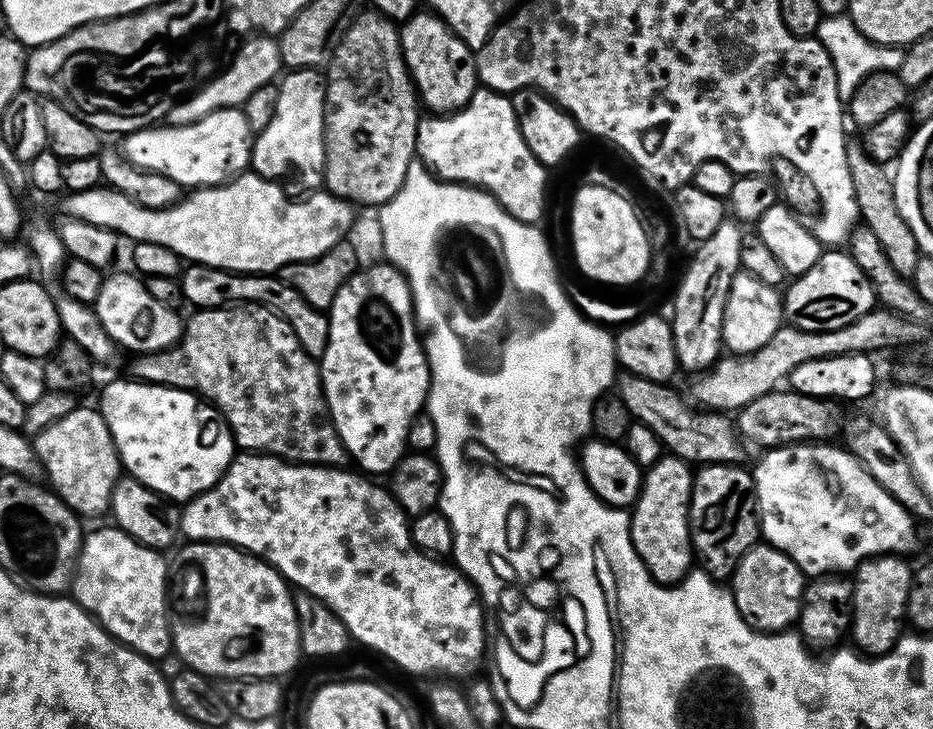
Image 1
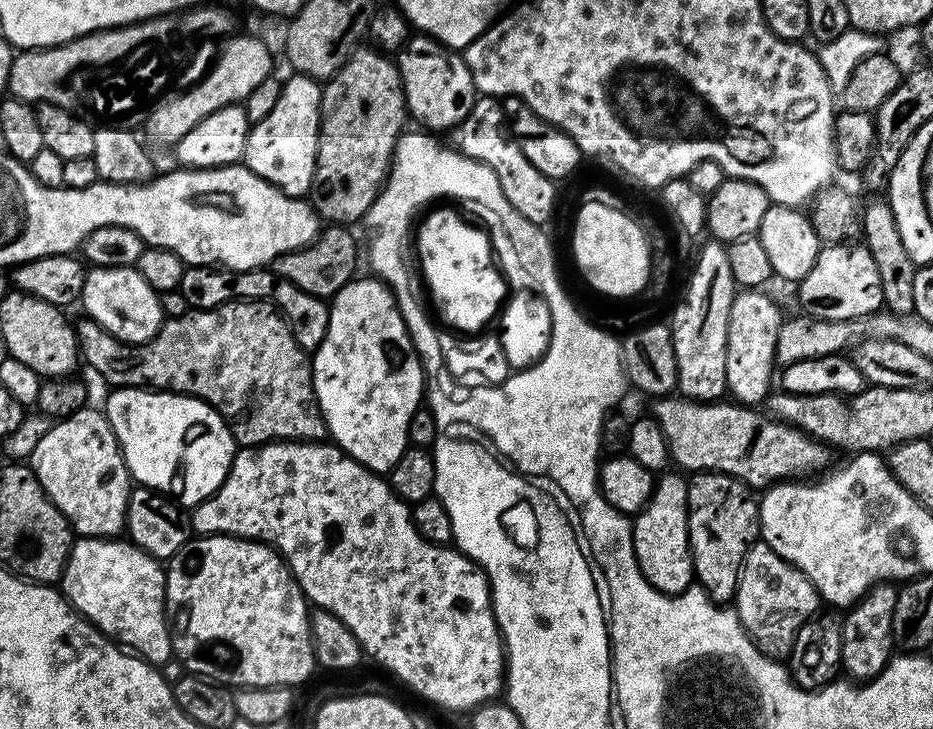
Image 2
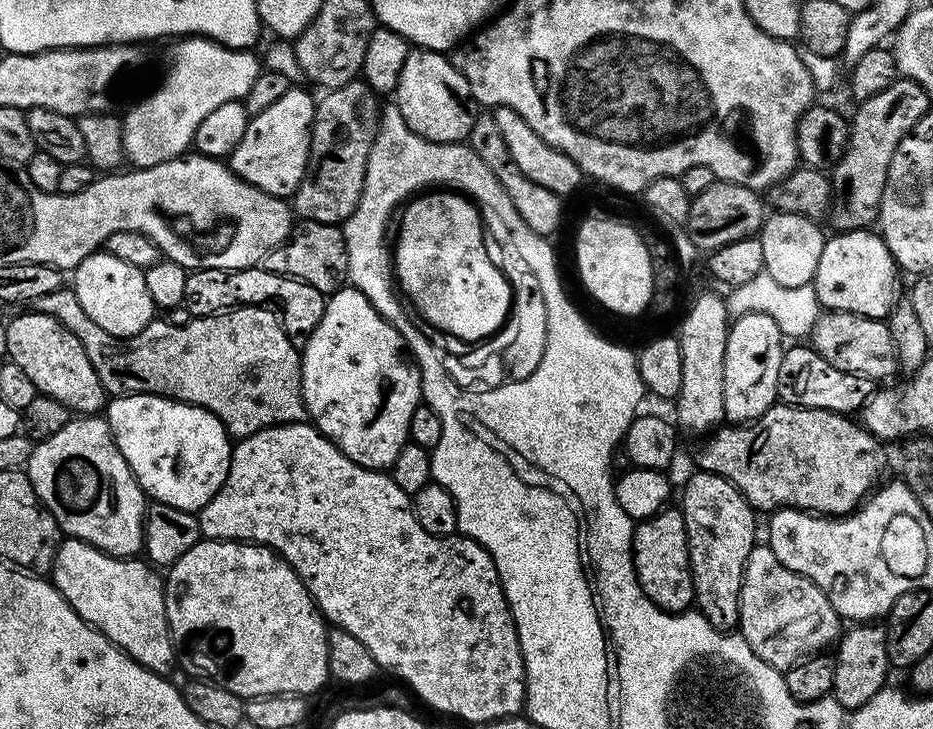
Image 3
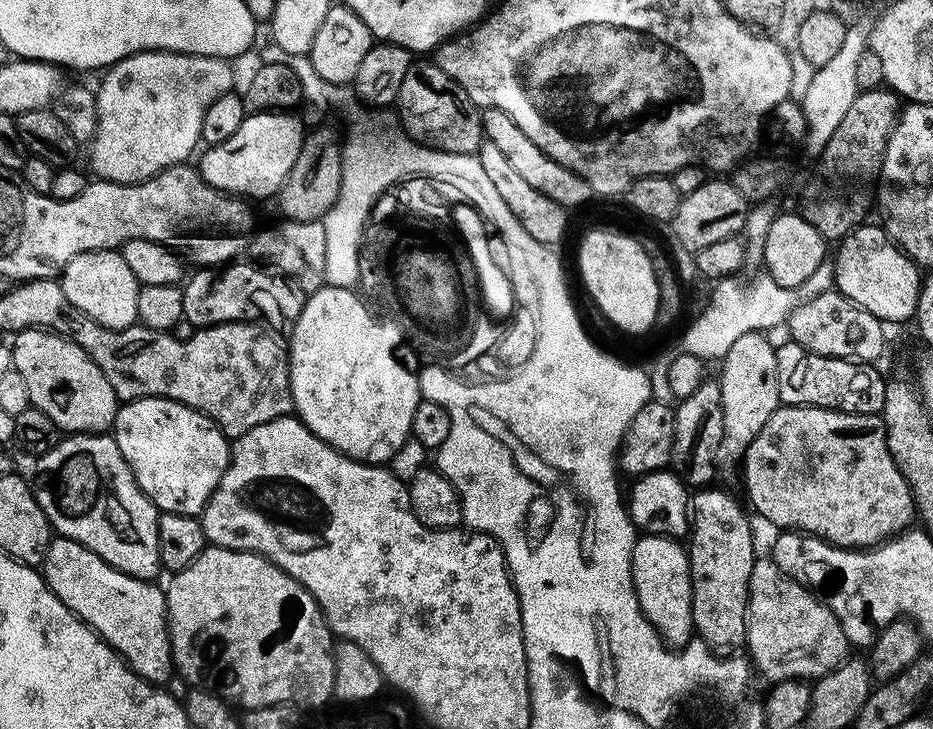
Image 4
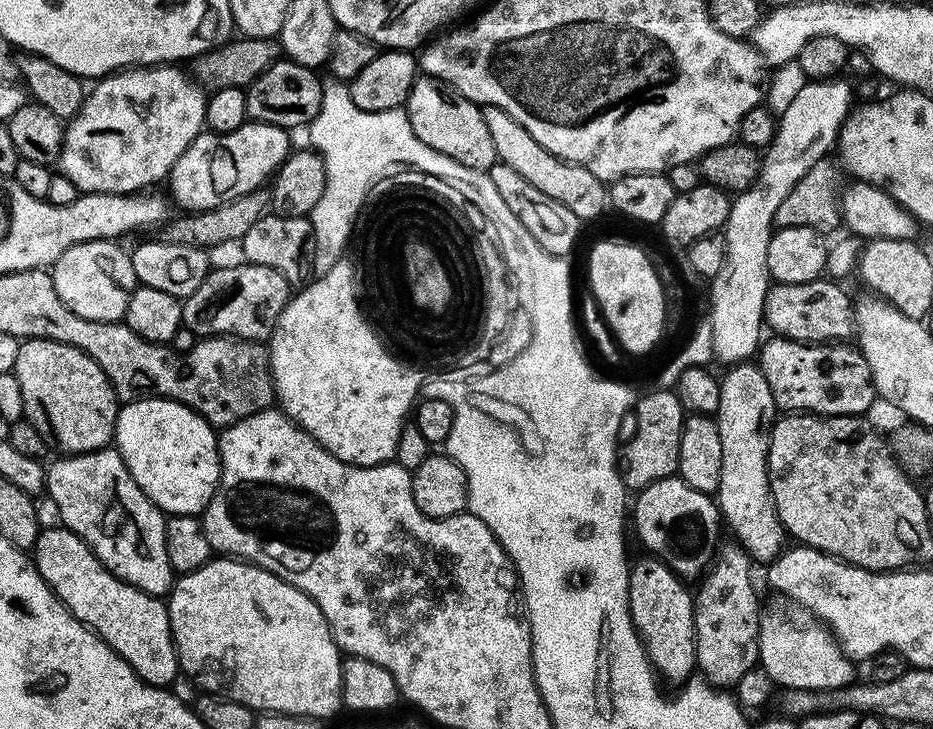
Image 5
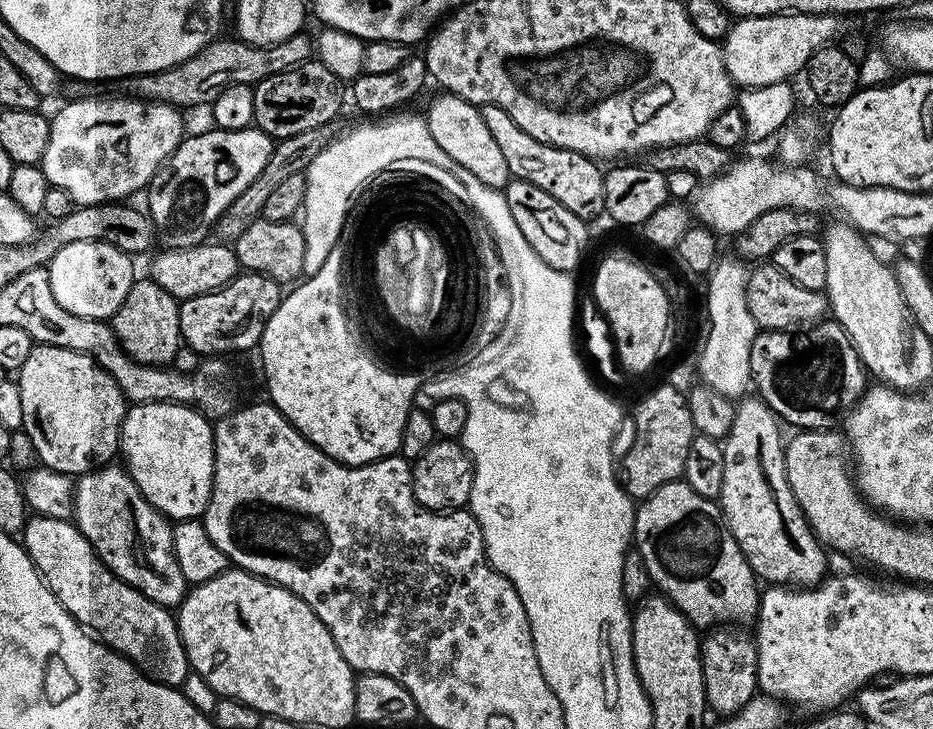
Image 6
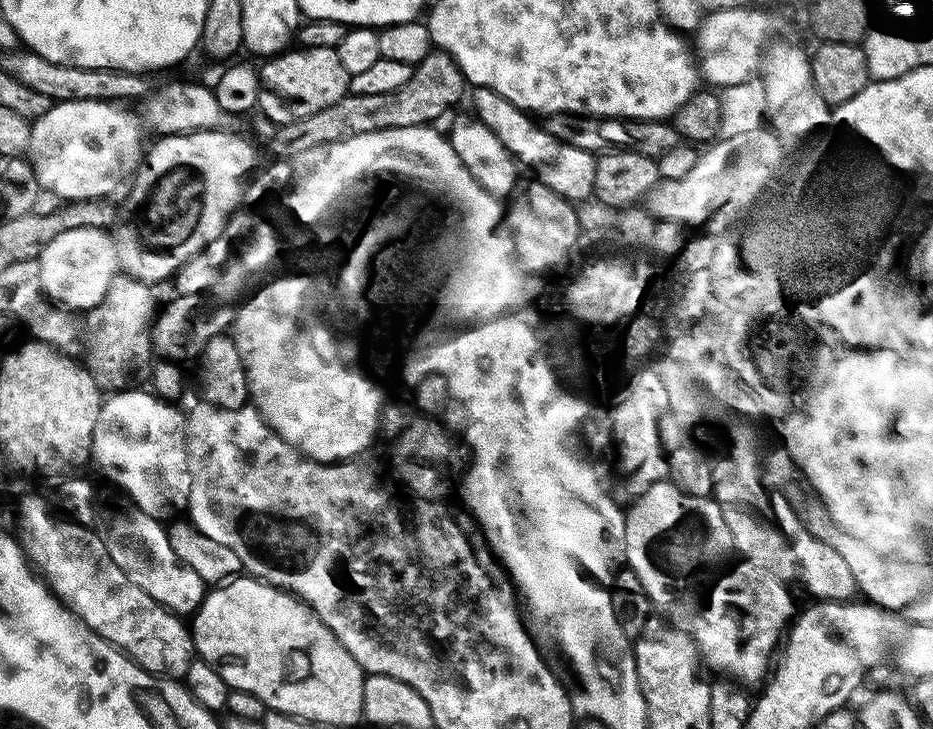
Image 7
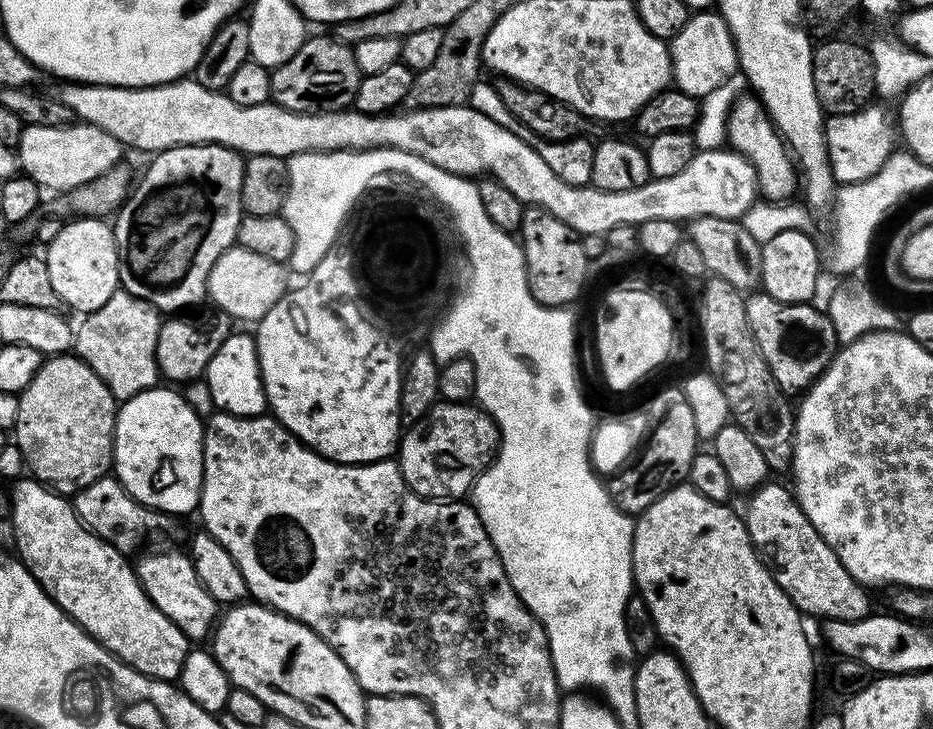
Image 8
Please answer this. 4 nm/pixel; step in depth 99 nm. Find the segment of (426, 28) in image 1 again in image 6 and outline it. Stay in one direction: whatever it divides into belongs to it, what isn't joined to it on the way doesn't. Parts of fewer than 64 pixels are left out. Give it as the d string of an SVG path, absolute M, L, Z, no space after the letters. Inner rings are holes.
M440 94L436 101L428 108L426 121L434 142L442 148L458 164L465 168L470 174L494 189L503 190L507 188L510 179L508 170L508 156L502 145L496 141L494 133L488 129L484 116L479 107L451 94Z

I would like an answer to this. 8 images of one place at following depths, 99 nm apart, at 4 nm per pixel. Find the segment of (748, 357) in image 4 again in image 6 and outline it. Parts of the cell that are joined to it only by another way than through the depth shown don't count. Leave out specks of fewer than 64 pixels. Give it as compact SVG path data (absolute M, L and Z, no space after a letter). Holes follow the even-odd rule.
M756 394L741 399L735 405L735 410L736 417L733 425L722 440L726 467L722 473L722 490L718 503L724 514L724 522L734 534L746 562L752 567L752 573L761 581L769 580L767 583L772 586L795 586L800 590L813 587L825 579L824 555L826 552L816 535L812 533L812 527L802 514L790 490L788 479L784 476L786 444L783 439L780 441L781 421L776 413L770 410L767 402L761 400Z

